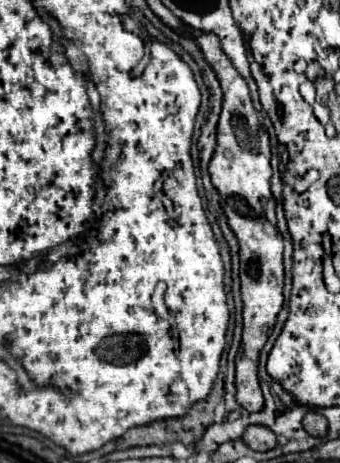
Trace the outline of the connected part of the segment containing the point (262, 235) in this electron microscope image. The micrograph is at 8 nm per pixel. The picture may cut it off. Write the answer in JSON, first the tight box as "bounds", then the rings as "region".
{"bounds":[194,32,284,412],"region":[[[210,32],[194,34],[204,60],[216,72],[222,86],[222,112],[216,126],[216,150],[208,164],[208,172],[214,188],[220,194],[220,206],[226,214],[240,246],[240,292],[242,292],[242,344],[236,356],[236,400],[248,412],[258,412],[264,406],[264,398],[258,382],[258,356],[268,340],[268,334],[282,308],[284,296],[284,264],[282,264],[282,238],[276,230],[274,198],[270,192],[270,138],[266,128],[260,126],[260,116],[252,106],[248,86],[240,80],[240,74],[232,62],[222,54],[220,42]]]}

